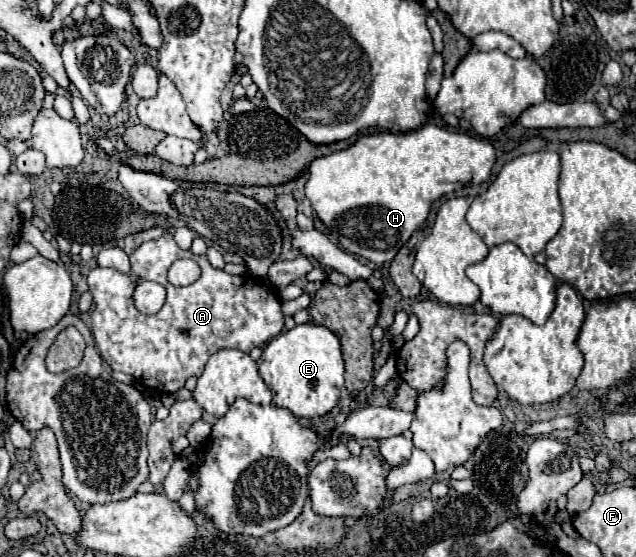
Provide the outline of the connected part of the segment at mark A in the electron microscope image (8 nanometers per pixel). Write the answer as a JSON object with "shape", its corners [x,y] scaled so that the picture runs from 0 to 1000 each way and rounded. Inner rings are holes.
{"shape":[[[259,415],[244,433],[225,436],[219,447],[206,454],[206,490],[203,494],[184,490],[181,483],[149,479],[140,490],[137,508],[140,508],[140,522],[146,526],[146,540],[149,540],[149,555],[143,558],[143,594],[159,630],[159,641],[171,652],[178,666],[193,666],[200,673],[209,673],[219,688],[237,698],[247,698],[250,706],[275,706],[291,691],[297,677],[303,673],[313,677],[322,662],[325,645],[344,627],[376,627],[376,630],[392,634],[398,623],[414,623],[420,612],[436,605],[448,583],[448,566],[442,558],[442,537],[432,519],[420,515],[417,508],[404,501],[395,501],[385,494],[360,494],[351,483],[338,483],[325,469],[322,458],[310,461],[300,451],[288,451],[275,436],[266,415]],[[288,461],[307,465],[313,472],[316,497],[294,515],[272,515],[263,504],[263,487],[278,465],[288,465]],[[215,497],[247,504],[263,519],[263,540],[247,566],[225,566],[212,555],[206,526],[209,526]]]}

